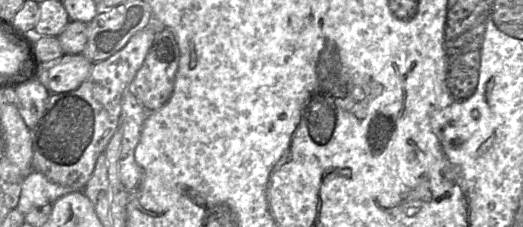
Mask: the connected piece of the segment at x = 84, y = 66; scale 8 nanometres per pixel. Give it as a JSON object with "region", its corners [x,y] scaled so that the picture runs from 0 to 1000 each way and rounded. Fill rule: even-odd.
{"region":[[[157,238],[120,242],[90,295],[76,300],[76,361],[98,410],[147,392],[172,330],[178,278]]]}

